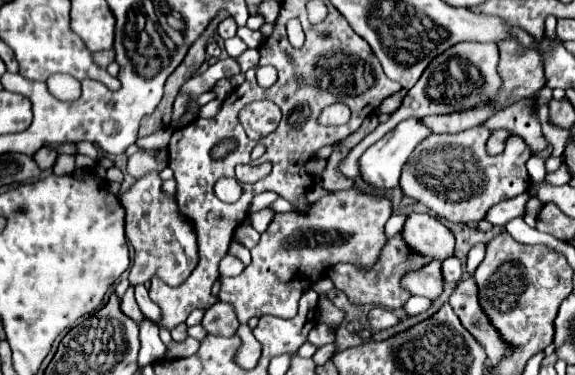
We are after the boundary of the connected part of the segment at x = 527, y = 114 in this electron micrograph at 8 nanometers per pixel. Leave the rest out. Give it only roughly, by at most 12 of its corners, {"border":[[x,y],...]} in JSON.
{"border":[[544,85],[482,125],[520,135],[534,153],[546,149],[538,111],[552,101]]}

